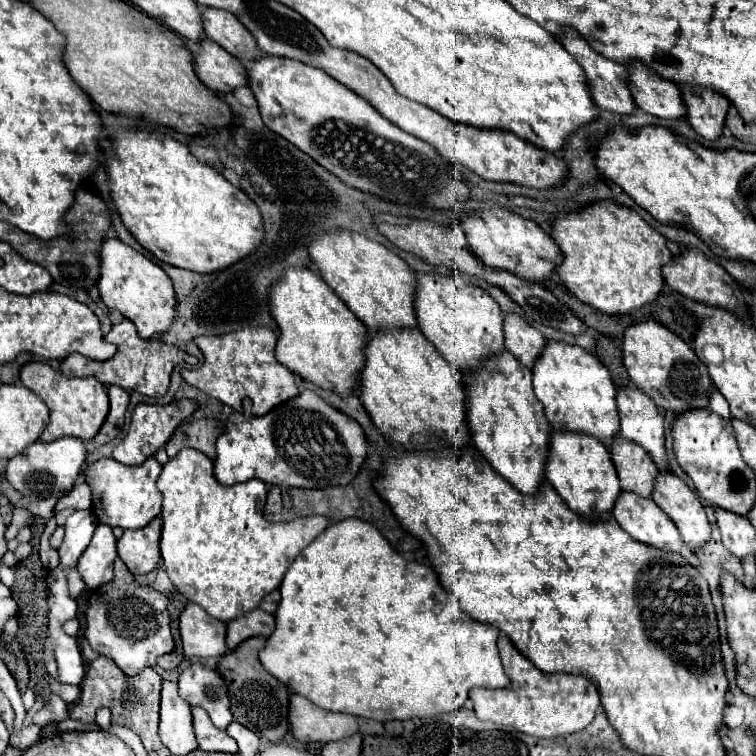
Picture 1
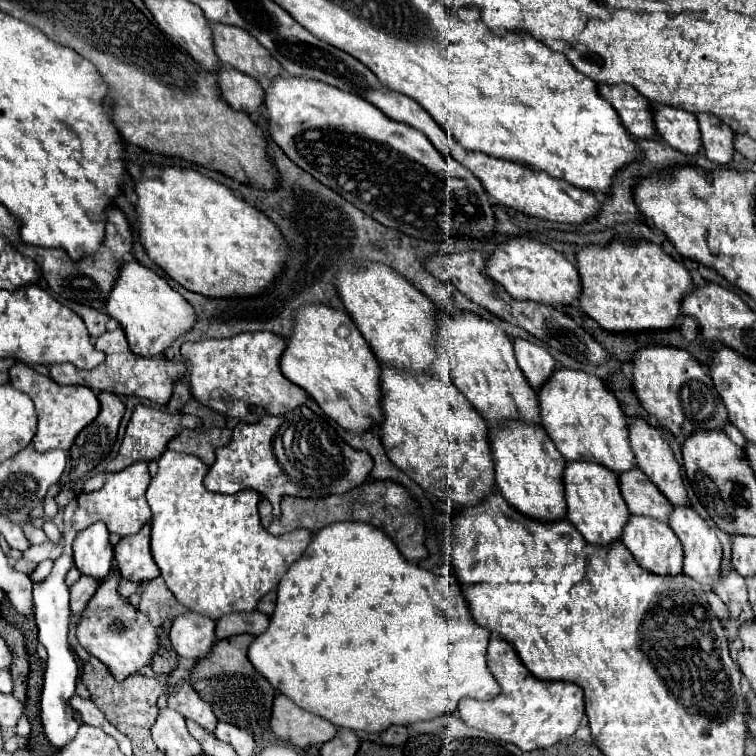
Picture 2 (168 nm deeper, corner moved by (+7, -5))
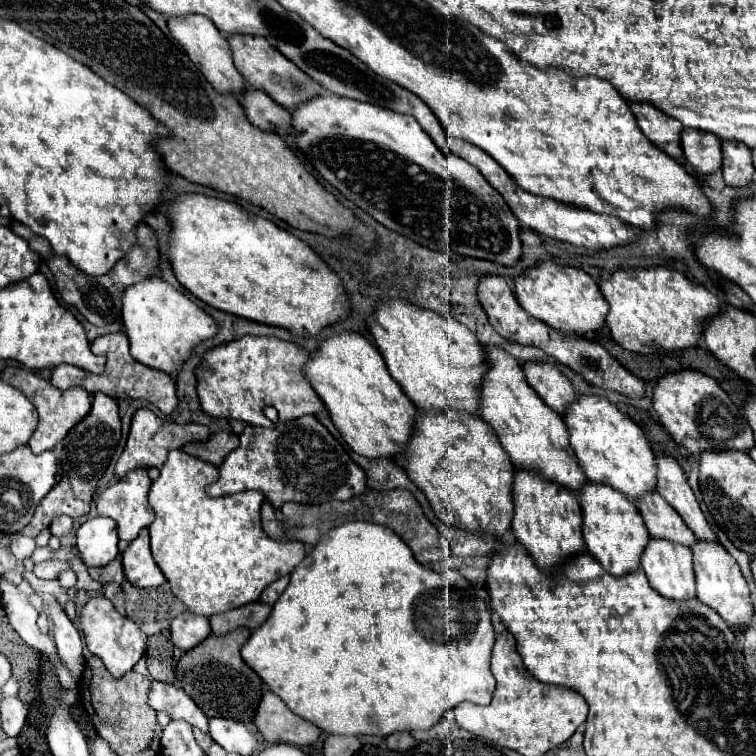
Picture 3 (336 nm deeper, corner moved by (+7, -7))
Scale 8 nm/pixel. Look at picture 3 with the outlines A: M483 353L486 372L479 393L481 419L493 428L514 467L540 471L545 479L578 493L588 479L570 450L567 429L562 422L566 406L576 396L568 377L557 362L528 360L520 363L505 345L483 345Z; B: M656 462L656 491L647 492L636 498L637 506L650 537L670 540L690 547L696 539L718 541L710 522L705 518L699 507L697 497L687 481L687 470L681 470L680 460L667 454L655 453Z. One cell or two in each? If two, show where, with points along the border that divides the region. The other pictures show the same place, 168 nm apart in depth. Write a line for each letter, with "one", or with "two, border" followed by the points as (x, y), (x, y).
A: two, border (522, 363), (522, 370), (528, 385), (552, 409), (561, 415)
B: two, border (656, 490), (676, 511), (696, 538)

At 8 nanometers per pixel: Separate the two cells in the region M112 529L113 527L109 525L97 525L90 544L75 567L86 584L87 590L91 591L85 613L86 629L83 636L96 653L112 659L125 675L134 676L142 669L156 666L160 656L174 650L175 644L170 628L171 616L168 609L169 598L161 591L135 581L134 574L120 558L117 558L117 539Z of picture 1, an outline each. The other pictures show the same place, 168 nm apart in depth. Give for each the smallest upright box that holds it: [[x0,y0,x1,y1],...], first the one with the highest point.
[[75,524,117,591],[83,558,174,676]]

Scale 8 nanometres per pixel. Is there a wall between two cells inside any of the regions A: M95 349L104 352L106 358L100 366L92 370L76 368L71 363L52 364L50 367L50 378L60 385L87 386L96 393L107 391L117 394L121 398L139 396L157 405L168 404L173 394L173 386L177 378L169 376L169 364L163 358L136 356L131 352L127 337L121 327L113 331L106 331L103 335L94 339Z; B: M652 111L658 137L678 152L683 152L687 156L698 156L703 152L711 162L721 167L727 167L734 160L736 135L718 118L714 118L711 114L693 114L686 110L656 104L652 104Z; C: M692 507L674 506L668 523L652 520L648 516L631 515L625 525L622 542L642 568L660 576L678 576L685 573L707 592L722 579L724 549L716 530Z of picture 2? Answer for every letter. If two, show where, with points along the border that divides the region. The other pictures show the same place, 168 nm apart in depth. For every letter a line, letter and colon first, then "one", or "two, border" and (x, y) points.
A: one
B: two, border (696, 114), (700, 133), (703, 151)
C: two, border (668, 523), (682, 546), (683, 572)

